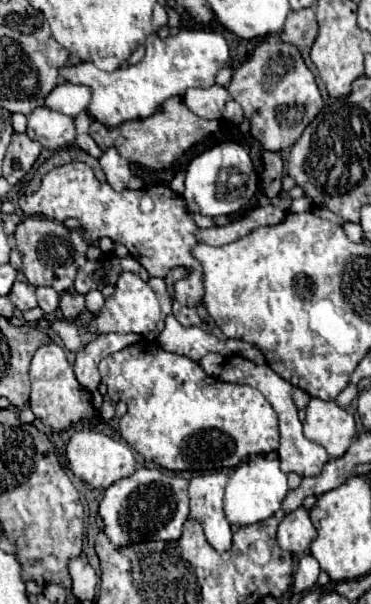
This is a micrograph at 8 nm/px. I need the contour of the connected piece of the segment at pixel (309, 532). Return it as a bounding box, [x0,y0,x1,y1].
[277,507,317,555]

